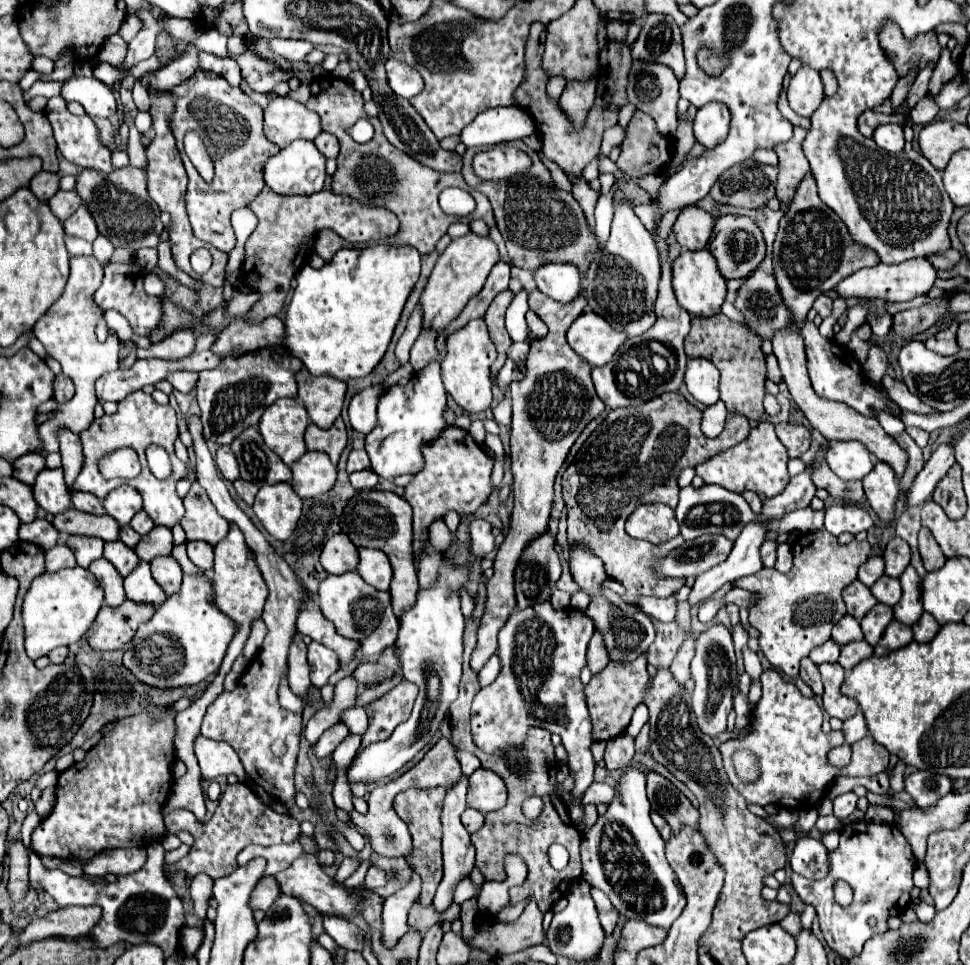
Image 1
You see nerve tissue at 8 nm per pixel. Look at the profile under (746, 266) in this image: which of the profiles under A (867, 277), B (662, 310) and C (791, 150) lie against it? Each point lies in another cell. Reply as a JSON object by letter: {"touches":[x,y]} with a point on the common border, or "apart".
{"A":"apart","B":"apart","C":"apart"}

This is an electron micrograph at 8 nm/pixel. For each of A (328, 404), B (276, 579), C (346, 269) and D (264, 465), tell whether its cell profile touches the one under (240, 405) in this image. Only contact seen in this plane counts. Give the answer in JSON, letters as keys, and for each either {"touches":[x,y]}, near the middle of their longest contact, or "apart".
{"A":{"touches":[296,382]},"B":{"touches":[202,426]},"C":{"touches":[293,354]},"D":{"touches":[241,432]}}

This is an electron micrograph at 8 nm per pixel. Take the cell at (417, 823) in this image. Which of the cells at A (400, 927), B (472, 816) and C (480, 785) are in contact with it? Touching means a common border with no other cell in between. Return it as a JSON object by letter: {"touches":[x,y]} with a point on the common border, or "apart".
{"A":{"touches":[421,880]},"B":"apart","C":"apart"}

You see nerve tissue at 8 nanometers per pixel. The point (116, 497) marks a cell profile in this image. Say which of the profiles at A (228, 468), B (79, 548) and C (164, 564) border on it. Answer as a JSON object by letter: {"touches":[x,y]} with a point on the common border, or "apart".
{"A":"apart","B":"apart","C":"apart"}

